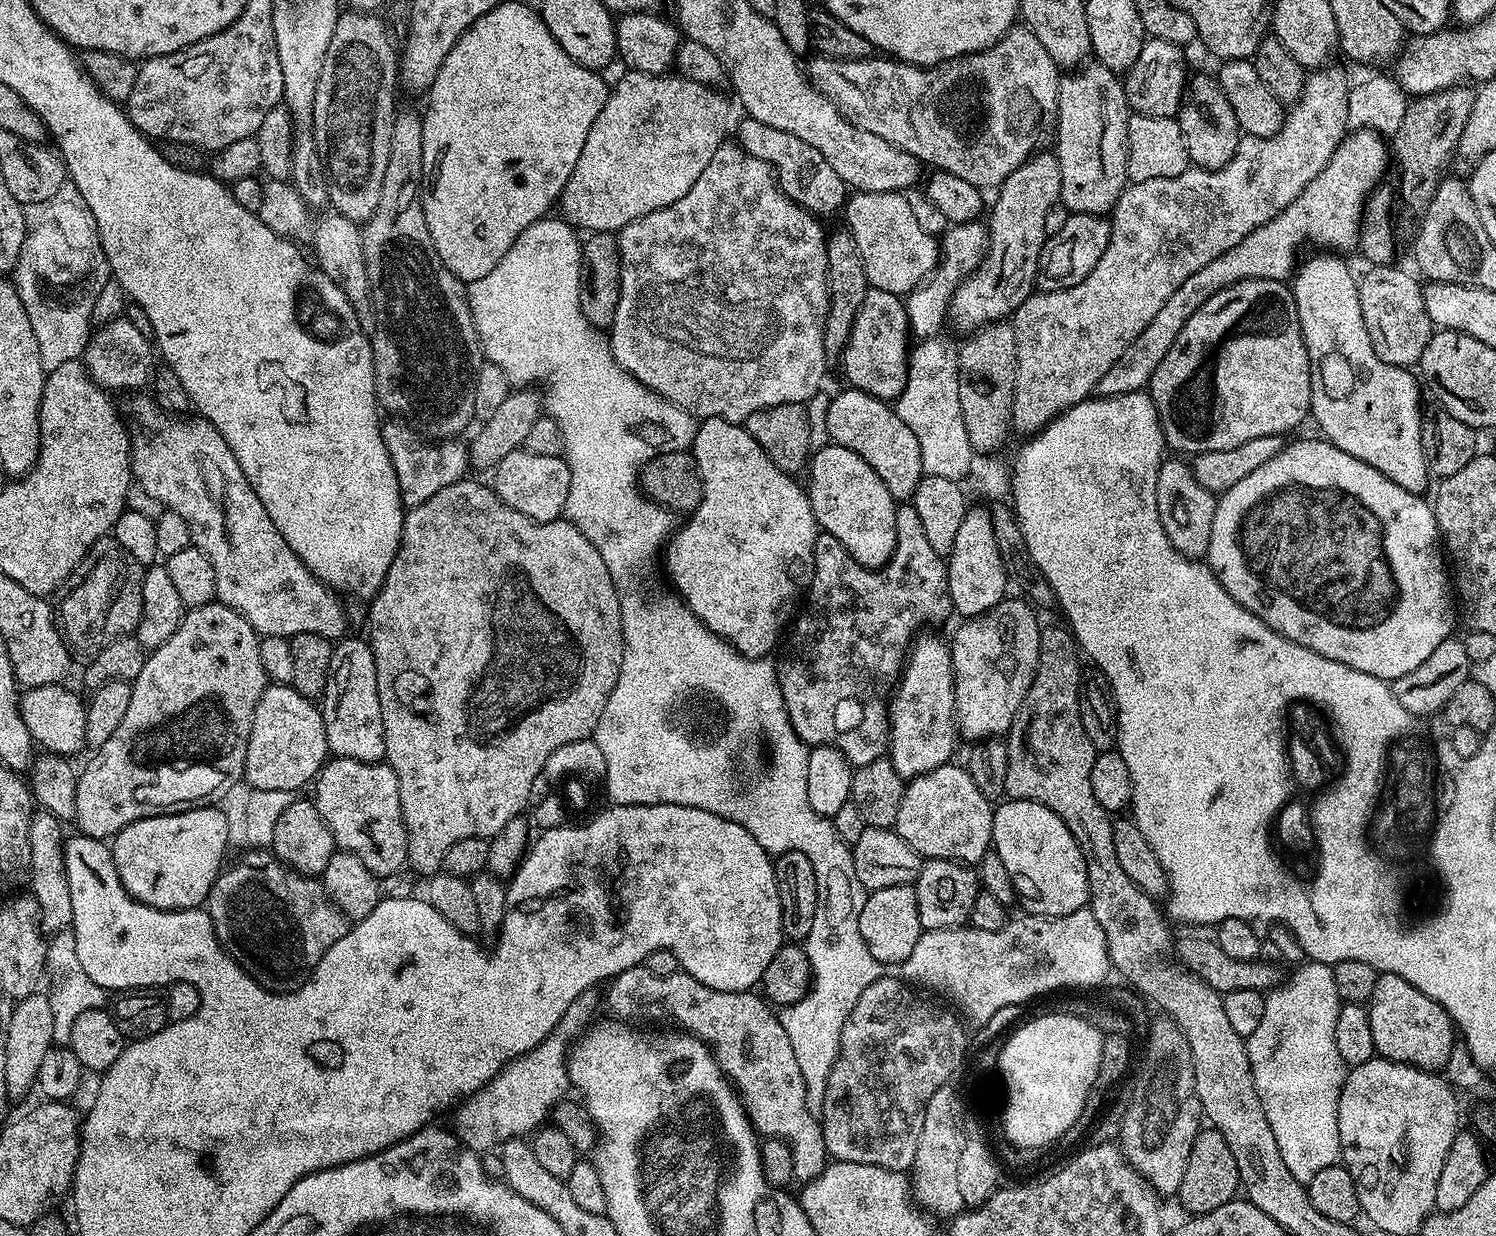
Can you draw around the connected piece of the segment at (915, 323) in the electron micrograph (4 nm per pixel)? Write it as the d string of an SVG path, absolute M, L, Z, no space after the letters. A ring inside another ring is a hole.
M972 220L968 224L953 224L943 233L939 264L924 283L906 296L908 327L913 337L929 340L941 335L940 327L948 320L948 307L954 294L960 289L962 281L971 276L984 261L984 255L988 252L988 233L987 227L980 220Z

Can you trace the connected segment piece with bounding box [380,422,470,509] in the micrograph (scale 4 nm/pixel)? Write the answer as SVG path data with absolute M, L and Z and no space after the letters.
M385 423L381 427L380 436L384 439L384 445L390 454L390 462L398 478L400 503L405 509L422 506L422 502L438 494L438 490L465 479L469 475L468 444L463 439L449 438L439 442L429 442L419 431L411 430L410 432L405 423L392 423L396 424Z

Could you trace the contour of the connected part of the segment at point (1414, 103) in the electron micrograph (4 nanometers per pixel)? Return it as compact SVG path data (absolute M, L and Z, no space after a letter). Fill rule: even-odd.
M1453 86L1443 88L1441 92L1426 94L1425 96L1415 97L1407 105L1405 117L1402 119L1401 128L1395 132L1394 139L1390 144L1390 152L1394 157L1394 164L1400 167L1400 188L1398 184L1398 196L1404 199L1404 204L1408 208L1423 210L1432 201L1432 195L1436 193L1436 186L1441 179L1440 171L1444 168L1444 163L1451 158L1460 147L1460 139L1464 133L1466 122L1470 118L1470 110L1474 110L1477 89L1460 88L1464 86Z

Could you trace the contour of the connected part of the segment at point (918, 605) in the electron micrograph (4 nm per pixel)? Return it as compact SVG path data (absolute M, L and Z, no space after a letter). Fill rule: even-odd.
M901 503L896 509L896 549L883 568L864 568L849 554L846 546L842 546L842 542L838 542L838 538L834 538L829 532L817 531L816 541L814 542L812 582L808 585L802 611L795 617L794 623L791 625L790 633L792 632L792 637L788 640L788 649L785 650L784 657L778 660L776 669L776 677L780 683L788 717L801 742L809 746L832 745L856 768L866 766L866 762L881 759L888 750L888 701L896 687L896 681L900 679L900 673L911 649L912 641L923 629L920 628L923 624L940 624L948 615L951 617L953 612L952 599L948 593L948 565L945 557L940 556L930 547L930 541L927 540L922 522L918 518L918 510L914 510L911 503Z

